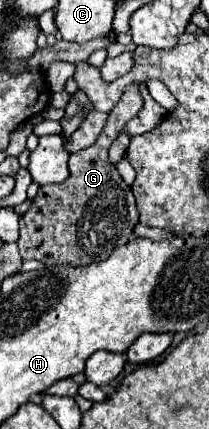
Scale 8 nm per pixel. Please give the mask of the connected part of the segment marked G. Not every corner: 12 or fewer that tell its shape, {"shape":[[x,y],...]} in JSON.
{"shape":[[129,86],[69,178],[41,186],[19,252],[85,266],[127,244],[139,220],[109,148],[143,108]]}

